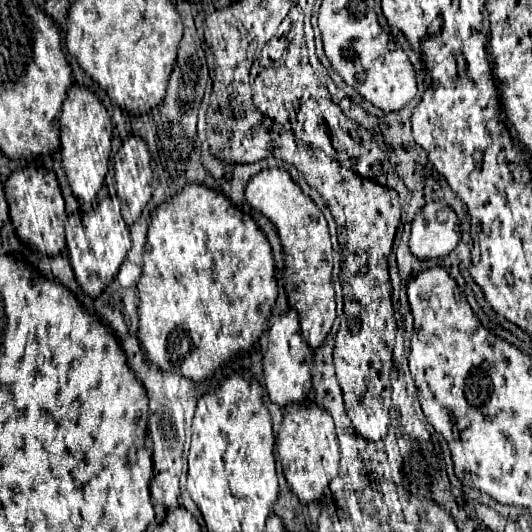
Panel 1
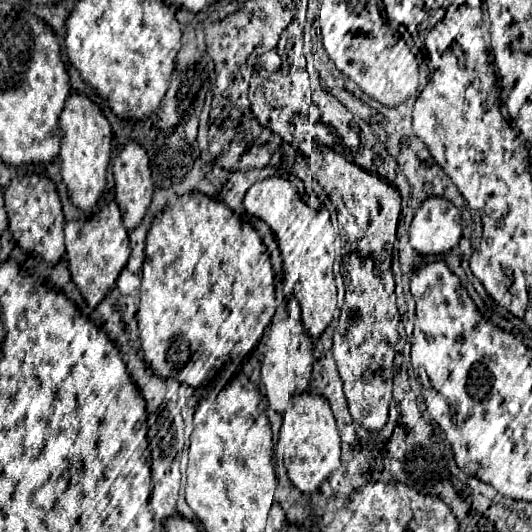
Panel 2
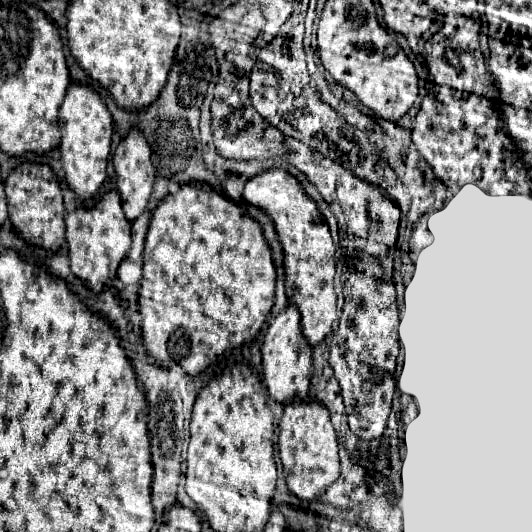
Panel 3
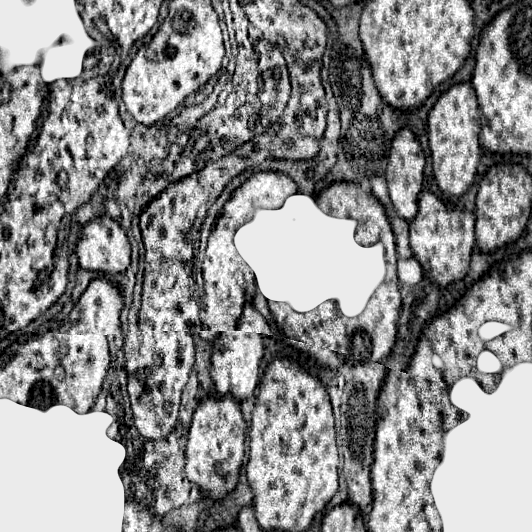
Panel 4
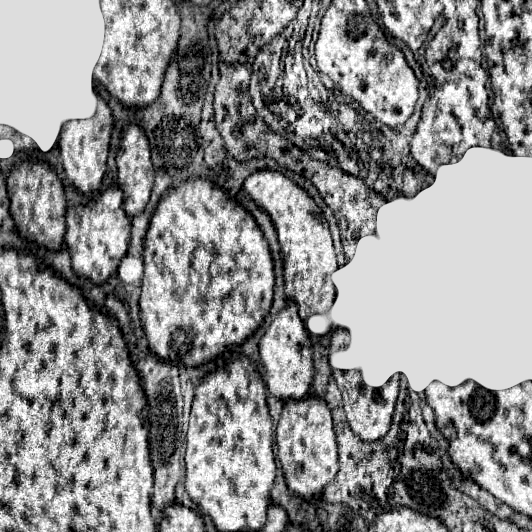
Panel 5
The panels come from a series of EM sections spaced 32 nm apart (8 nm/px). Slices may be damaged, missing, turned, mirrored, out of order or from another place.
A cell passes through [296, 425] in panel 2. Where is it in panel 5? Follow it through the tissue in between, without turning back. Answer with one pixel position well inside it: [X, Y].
[308, 448]

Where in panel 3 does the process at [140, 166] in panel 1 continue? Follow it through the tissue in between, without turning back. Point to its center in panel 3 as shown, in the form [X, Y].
[135, 173]

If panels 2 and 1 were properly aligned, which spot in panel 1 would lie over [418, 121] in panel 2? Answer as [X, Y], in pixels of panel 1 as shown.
[417, 130]

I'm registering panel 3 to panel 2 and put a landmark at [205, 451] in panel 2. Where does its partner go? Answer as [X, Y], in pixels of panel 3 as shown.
[206, 442]

